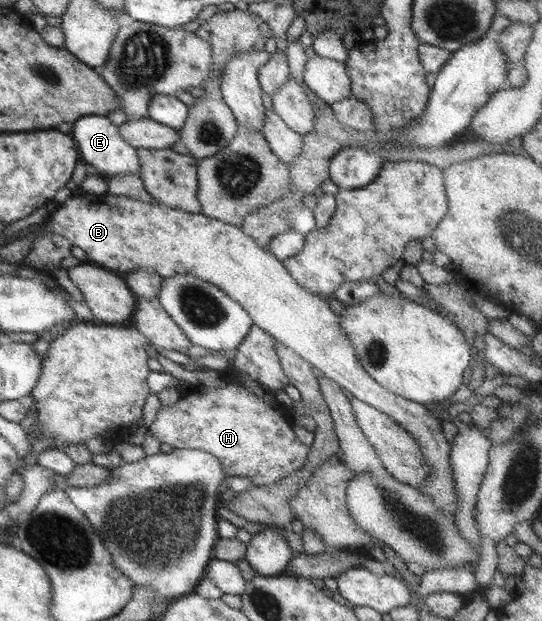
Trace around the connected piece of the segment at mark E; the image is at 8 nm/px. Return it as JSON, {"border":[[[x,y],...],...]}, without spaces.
{"border":[[[87,115],[72,123],[70,135],[76,142],[80,158],[98,170],[99,176],[110,179],[118,174],[133,174],[140,170],[138,152],[120,135],[120,128],[107,116]]]}

